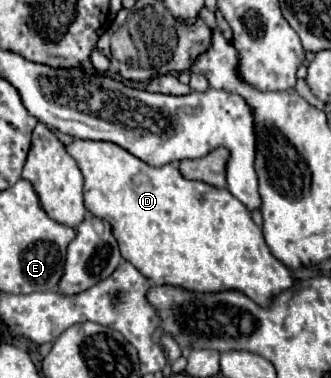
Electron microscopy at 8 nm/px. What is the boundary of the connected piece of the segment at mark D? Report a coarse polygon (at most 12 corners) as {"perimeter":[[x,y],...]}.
{"perimeter":[[74,138],[86,210],[152,284],[292,286],[228,190]]}

